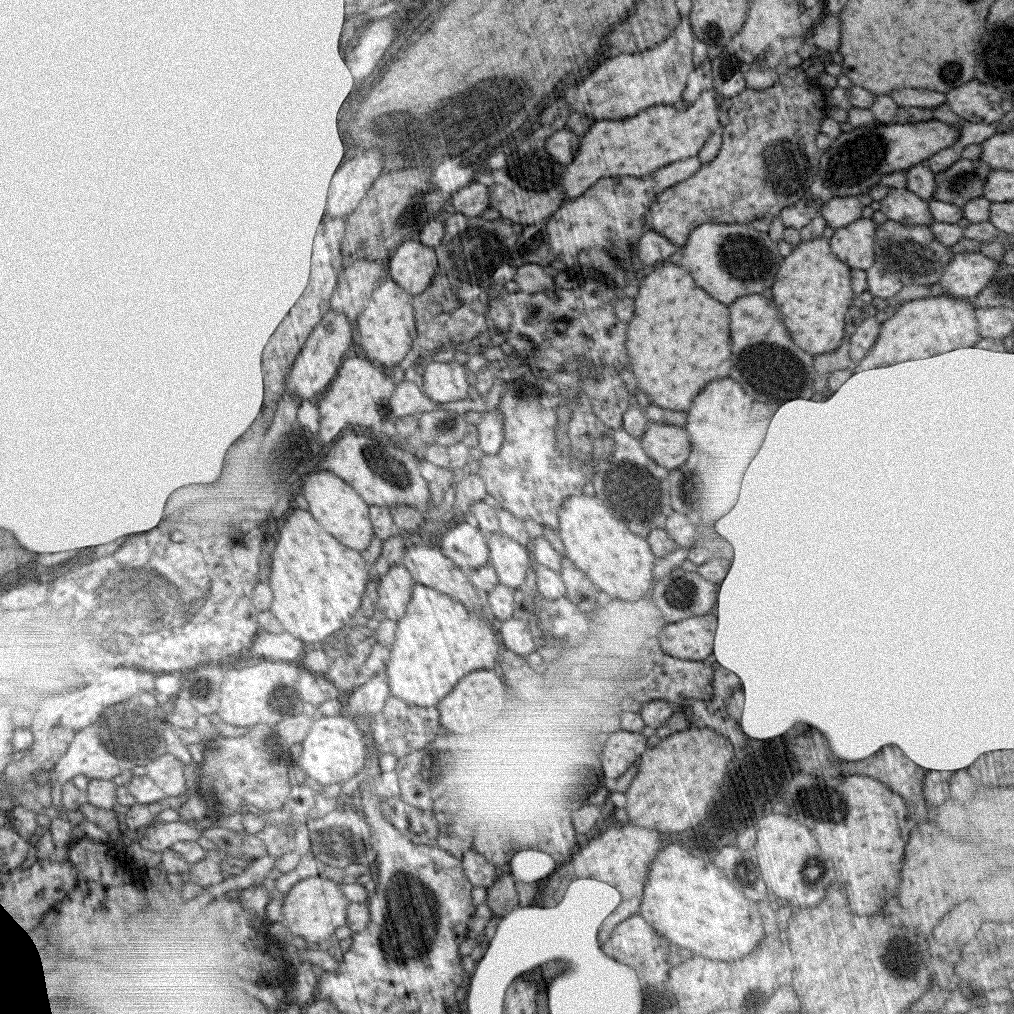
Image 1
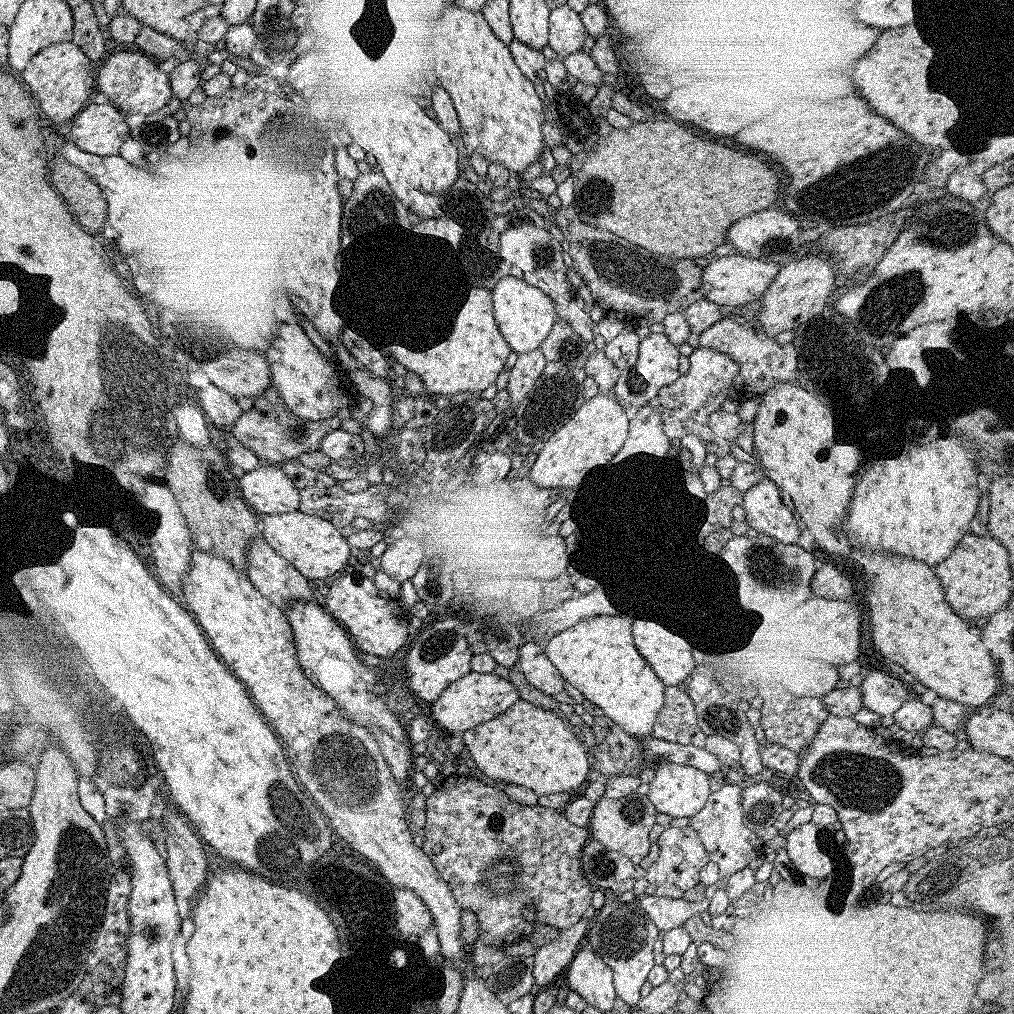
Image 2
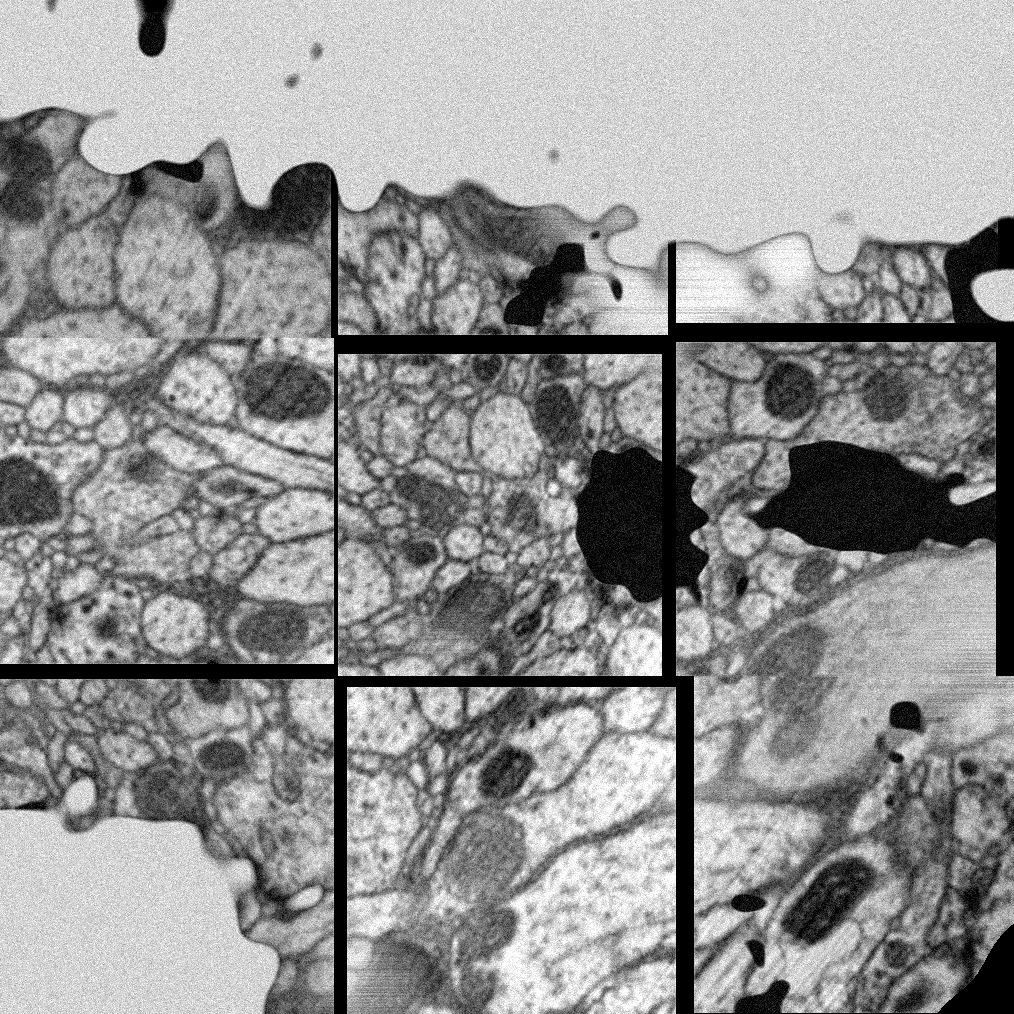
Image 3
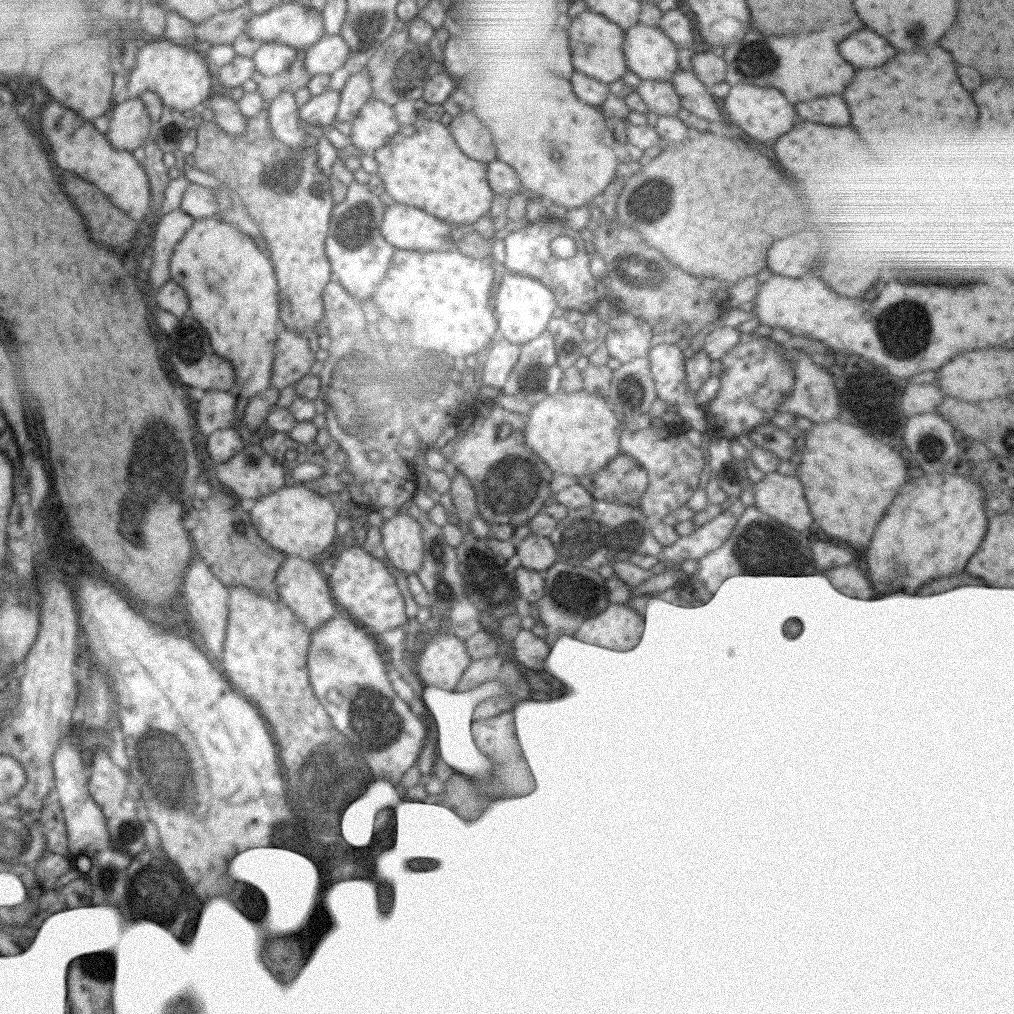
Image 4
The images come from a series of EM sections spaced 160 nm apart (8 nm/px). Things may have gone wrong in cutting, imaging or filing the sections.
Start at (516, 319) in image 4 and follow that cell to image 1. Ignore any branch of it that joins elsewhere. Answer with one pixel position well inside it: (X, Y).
(718, 420)

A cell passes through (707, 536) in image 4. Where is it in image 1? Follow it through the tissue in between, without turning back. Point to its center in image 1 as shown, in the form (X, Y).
(526, 685)

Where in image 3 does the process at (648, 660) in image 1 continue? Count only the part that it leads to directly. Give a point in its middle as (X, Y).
(395, 267)

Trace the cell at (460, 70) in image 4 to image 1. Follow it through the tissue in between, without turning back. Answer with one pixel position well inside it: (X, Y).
(970, 272)

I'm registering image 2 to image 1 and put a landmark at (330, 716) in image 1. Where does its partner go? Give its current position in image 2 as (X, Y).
(648, 777)

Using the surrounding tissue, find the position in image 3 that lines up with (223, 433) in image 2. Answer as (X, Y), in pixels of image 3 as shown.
(742, 623)

